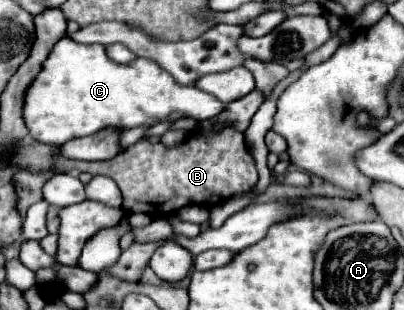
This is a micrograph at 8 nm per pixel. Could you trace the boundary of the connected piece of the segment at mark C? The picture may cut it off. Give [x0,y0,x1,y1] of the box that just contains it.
[24,38,224,144]

